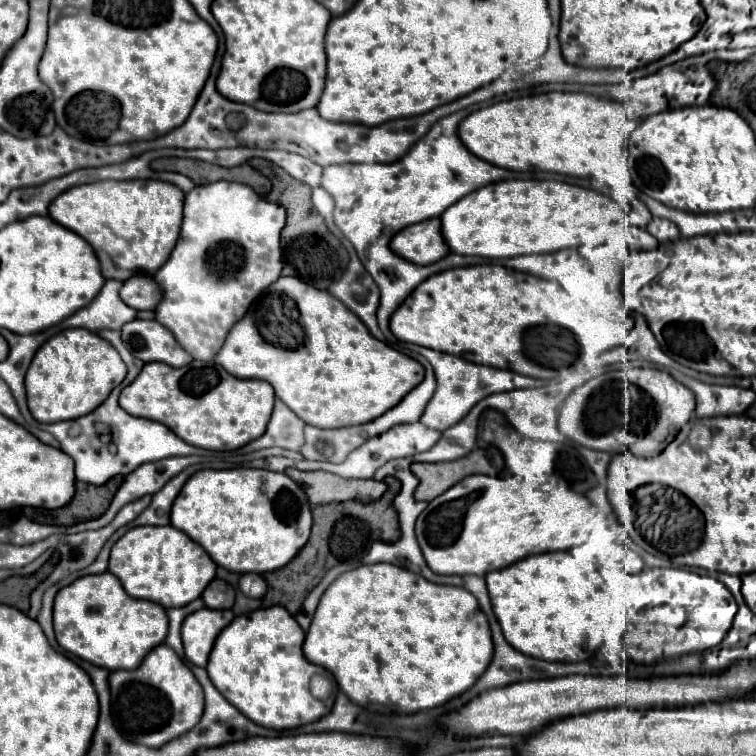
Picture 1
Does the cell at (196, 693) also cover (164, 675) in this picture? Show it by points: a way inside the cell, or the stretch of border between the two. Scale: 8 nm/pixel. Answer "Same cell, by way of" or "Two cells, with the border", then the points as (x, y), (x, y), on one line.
Same cell, by way of (187, 700)

